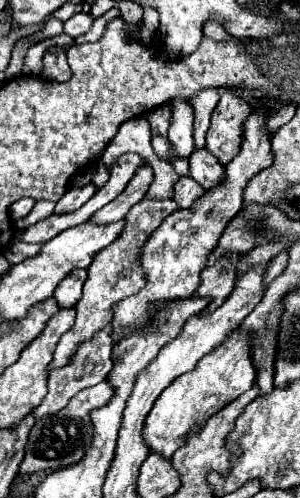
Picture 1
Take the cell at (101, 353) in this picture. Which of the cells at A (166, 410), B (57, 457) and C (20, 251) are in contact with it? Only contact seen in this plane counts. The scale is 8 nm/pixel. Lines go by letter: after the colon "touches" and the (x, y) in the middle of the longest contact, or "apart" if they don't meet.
A: apart
B: touches (80, 391)
C: apart

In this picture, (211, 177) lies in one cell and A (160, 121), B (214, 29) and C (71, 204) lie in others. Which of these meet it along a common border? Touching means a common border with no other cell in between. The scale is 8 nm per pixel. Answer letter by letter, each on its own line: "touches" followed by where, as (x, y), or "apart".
A: apart
B: apart
C: apart

